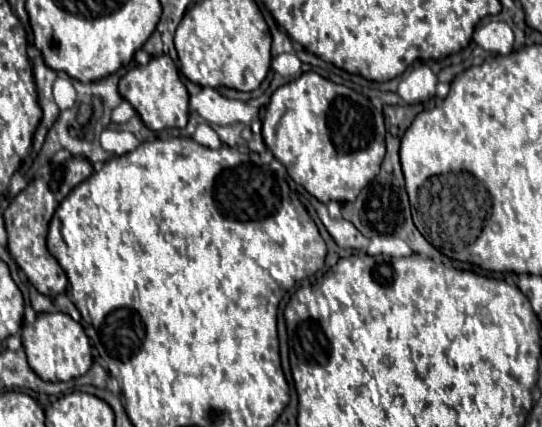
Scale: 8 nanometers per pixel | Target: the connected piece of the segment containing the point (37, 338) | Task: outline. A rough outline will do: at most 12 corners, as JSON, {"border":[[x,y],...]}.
{"border":[[41,313],[21,331],[43,381],[71,381],[93,357],[67,313]]}

